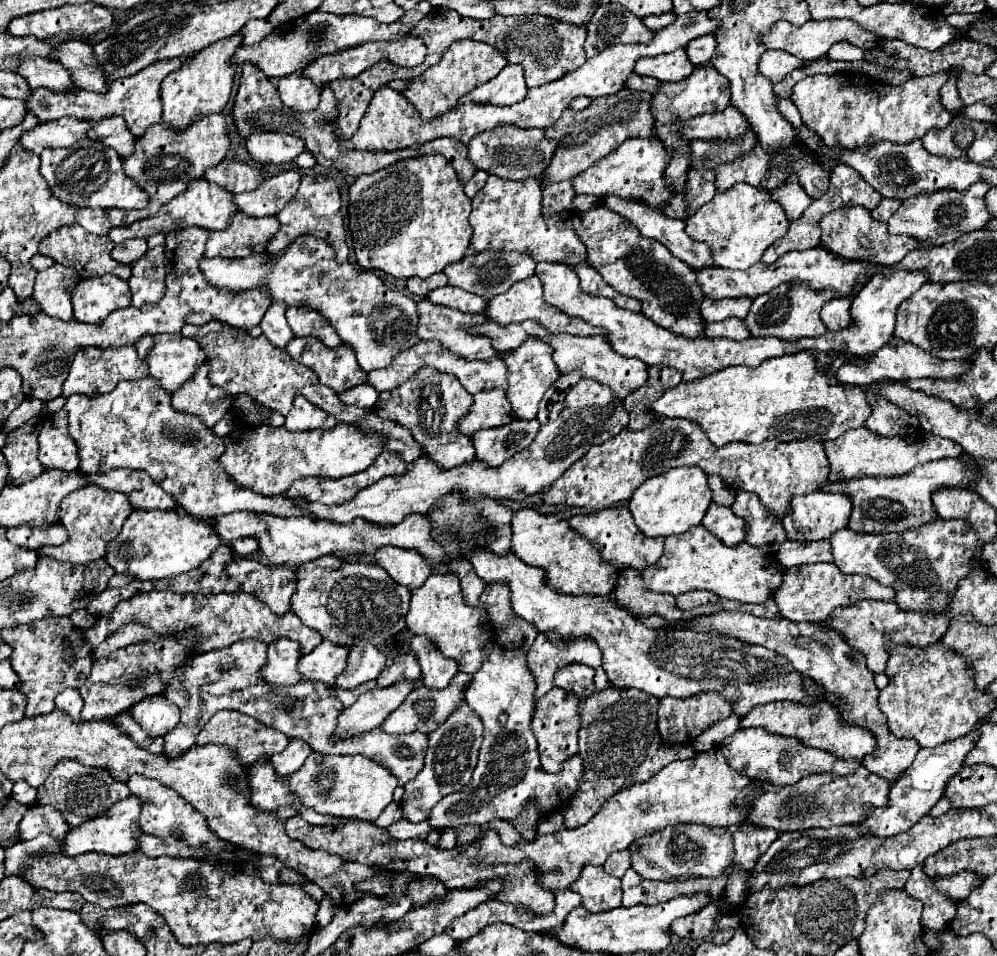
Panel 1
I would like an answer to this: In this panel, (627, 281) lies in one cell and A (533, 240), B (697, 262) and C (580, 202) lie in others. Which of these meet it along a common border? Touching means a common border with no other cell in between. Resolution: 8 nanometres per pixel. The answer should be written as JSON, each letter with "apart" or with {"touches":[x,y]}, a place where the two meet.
{"A":{"touches":[578,237]},"B":{"touches":[648,237]},"C":{"touches":[588,209]}}

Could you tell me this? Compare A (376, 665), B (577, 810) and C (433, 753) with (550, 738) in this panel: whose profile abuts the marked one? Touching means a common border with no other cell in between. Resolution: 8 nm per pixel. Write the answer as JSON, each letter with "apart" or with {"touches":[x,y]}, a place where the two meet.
{"A":"apart","B":{"touches":[579,727]},"C":"apart"}

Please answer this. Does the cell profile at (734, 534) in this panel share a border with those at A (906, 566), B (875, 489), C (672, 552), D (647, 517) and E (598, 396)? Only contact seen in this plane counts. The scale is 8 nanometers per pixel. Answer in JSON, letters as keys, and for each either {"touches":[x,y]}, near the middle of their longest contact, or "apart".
{"A":"apart","B":"apart","C":{"touches":[718,537]},"D":{"touches":[706,511]},"E":"apart"}

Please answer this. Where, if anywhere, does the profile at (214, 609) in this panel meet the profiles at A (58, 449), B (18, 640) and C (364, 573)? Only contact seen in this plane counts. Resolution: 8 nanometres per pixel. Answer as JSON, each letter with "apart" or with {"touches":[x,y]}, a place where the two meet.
{"A":"apart","B":{"touches":[86,642]},"C":{"touches":[307,625]}}

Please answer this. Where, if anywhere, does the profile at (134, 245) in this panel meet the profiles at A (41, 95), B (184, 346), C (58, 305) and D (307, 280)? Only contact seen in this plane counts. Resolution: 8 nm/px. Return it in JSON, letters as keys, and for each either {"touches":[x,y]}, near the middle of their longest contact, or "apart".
{"A":"apart","B":"apart","C":"apart","D":"apart"}

